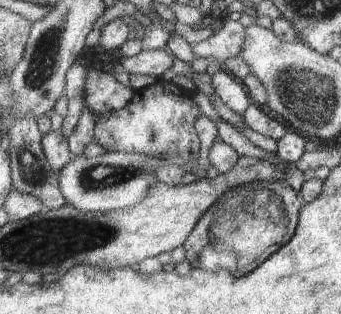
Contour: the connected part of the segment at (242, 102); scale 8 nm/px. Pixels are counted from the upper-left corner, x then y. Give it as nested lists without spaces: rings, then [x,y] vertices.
[[[223,68],[212,76],[213,90],[230,109],[243,116],[253,103],[248,89],[234,76],[222,71]]]

